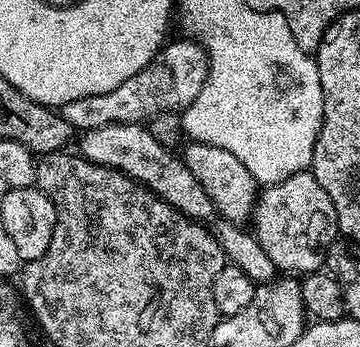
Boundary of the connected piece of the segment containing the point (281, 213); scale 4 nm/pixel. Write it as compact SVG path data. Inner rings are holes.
M310 170L292 174L278 184L271 184L259 191L258 201L254 203L252 231L254 237L260 242L260 246L264 246L264 254L272 258L275 269L282 274L305 274L319 271L327 259L330 245L335 243L340 236L336 206L332 206L332 198L328 198L328 190L324 190L324 186L316 182L314 173Z

